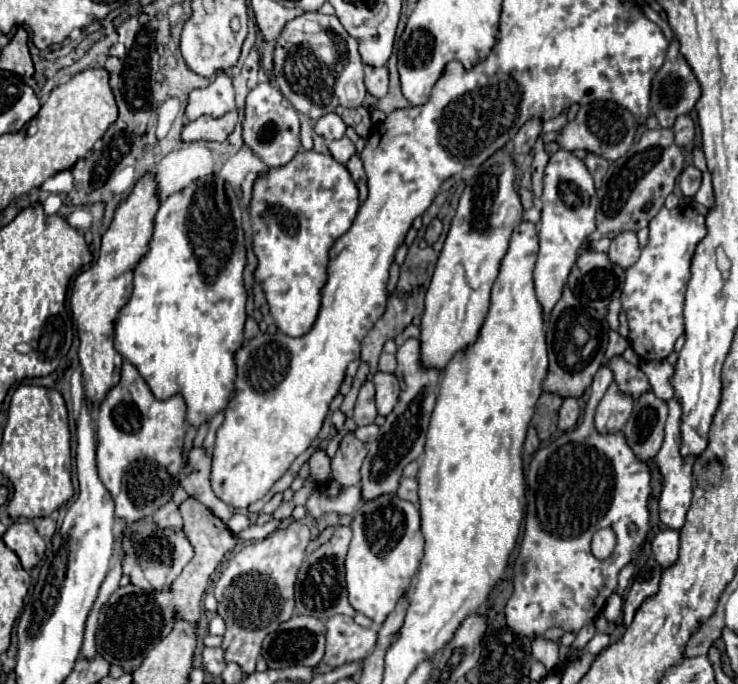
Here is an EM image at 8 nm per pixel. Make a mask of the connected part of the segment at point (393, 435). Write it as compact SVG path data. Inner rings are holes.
M407 339L397 349L397 369L395 375L401 381L401 395L395 409L387 415L387 421L381 427L379 437L369 447L369 453L361 467L361 501L371 501L381 497L383 493L395 493L399 487L399 479L403 477L403 469L407 463L415 461L425 447L425 435L431 419L431 411L435 407L439 379L441 373L435 369L421 369L419 365L419 341Z

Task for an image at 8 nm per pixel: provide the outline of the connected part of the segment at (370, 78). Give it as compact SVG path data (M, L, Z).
M371 65L365 67L365 87L369 95L373 95L375 99L385 97L387 85L389 85L387 67L371 67Z

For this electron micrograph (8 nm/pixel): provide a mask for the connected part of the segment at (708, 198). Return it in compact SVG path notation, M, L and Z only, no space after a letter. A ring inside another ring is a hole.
M703 173L703 183L701 183L701 189L697 191L695 195L695 201L697 203L703 203L707 209L713 207L713 185L711 185L711 173Z

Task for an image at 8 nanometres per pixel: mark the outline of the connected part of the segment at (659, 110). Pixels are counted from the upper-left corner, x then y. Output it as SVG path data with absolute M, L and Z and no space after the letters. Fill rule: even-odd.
M671 41L669 45L669 51L667 51L667 57L665 57L665 63L663 67L657 71L655 79L653 79L653 91L651 91L651 111L655 113L657 121L661 127L673 127L675 119L683 113L689 113L697 99L701 97L701 87L699 87L699 81L695 79L691 67L687 65L685 57L679 53L679 41Z

